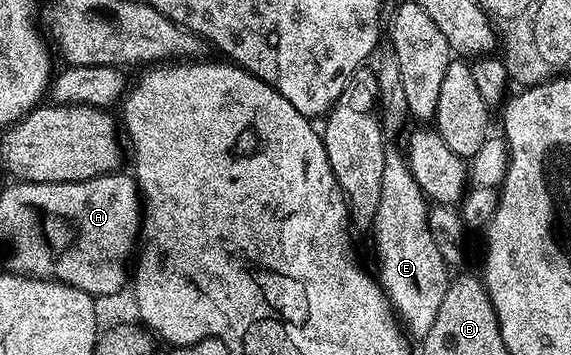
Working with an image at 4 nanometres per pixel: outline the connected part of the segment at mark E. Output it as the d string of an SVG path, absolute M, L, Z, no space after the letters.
M385 142L382 165L382 197L378 197L376 218L371 230L376 231L376 255L380 258L378 282L389 299L392 308L402 320L409 336L423 337L430 333L442 299L450 282L450 268L444 263L435 241L435 234L428 224L430 200L414 179L405 152Z

